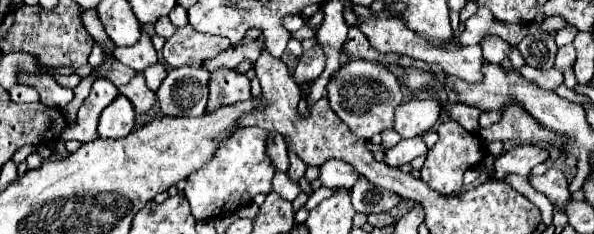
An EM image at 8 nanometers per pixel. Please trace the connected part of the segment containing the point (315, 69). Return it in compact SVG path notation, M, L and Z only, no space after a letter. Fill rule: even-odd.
M316 43L312 49L306 49L300 57L300 63L294 71L294 81L302 85L304 81L314 81L326 67L326 55L322 43Z

